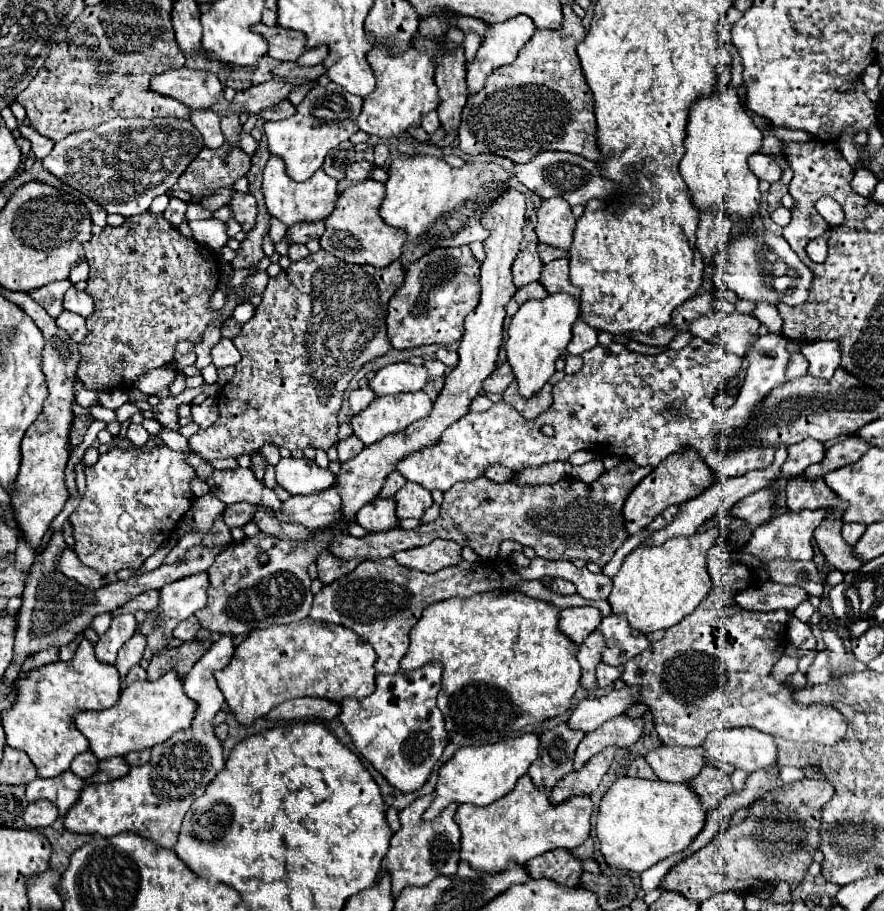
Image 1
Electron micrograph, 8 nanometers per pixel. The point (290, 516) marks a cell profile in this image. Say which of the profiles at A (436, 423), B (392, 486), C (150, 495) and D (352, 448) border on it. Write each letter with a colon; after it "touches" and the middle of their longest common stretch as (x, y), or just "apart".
A: touches (340, 502)
B: apart
C: apart
D: apart

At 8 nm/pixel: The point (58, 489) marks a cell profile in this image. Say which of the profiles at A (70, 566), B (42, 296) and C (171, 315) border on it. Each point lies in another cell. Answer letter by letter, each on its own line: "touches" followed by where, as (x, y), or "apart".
A: apart
B: touches (41, 306)
C: touches (81, 360)

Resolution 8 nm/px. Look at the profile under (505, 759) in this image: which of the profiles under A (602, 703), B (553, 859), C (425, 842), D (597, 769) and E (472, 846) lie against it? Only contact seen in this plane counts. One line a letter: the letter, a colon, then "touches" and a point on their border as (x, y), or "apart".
A: apart
B: apart
C: touches (439, 812)
D: apart
E: touches (497, 800)

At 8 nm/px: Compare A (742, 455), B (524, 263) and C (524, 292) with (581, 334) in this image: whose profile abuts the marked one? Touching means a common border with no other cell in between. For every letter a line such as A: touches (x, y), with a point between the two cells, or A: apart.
A: touches (588, 350)
B: apart
C: apart

